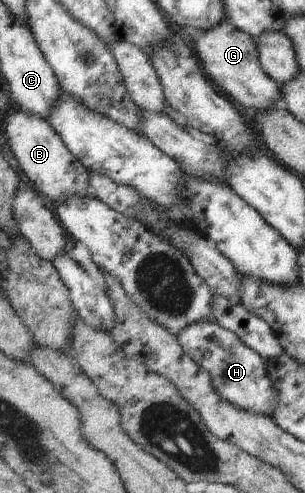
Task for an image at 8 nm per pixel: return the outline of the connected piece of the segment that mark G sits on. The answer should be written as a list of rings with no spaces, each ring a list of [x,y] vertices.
[[[223,19],[217,25],[193,36],[194,51],[203,62],[206,73],[211,75],[213,83],[225,91],[230,100],[237,101],[249,111],[266,110],[273,106],[286,109],[280,85],[263,71],[258,60],[255,39],[250,35],[239,31],[228,19]]]

